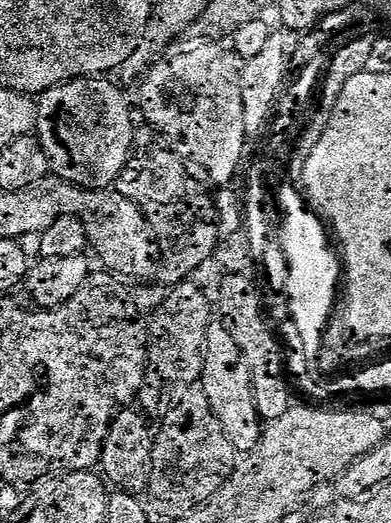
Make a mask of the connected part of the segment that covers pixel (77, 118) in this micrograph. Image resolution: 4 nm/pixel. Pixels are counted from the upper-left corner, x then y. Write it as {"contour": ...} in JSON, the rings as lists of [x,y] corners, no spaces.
{"contour":[[[104,76],[76,78],[73,82],[64,82],[52,90],[39,95],[37,122],[34,130],[38,135],[42,148],[48,157],[49,167],[56,167],[59,154],[70,154],[78,171],[68,168],[63,170],[63,177],[73,179],[79,187],[89,190],[103,190],[113,185],[112,181],[124,170],[128,162],[128,153],[132,150],[132,110],[124,99],[125,91],[115,81]]]}

